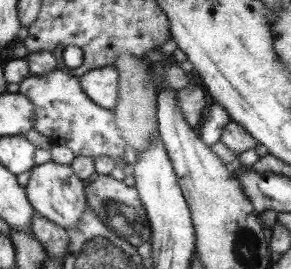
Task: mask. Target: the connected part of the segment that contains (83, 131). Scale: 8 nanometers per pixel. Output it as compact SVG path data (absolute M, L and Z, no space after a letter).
M60 69L48 74L30 75L19 87L19 92L27 96L35 106L35 129L42 136L47 136L52 145L67 146L75 156L102 155L113 158L116 166L124 168L124 148L127 142L116 126L115 114L94 104L79 84L79 77Z

